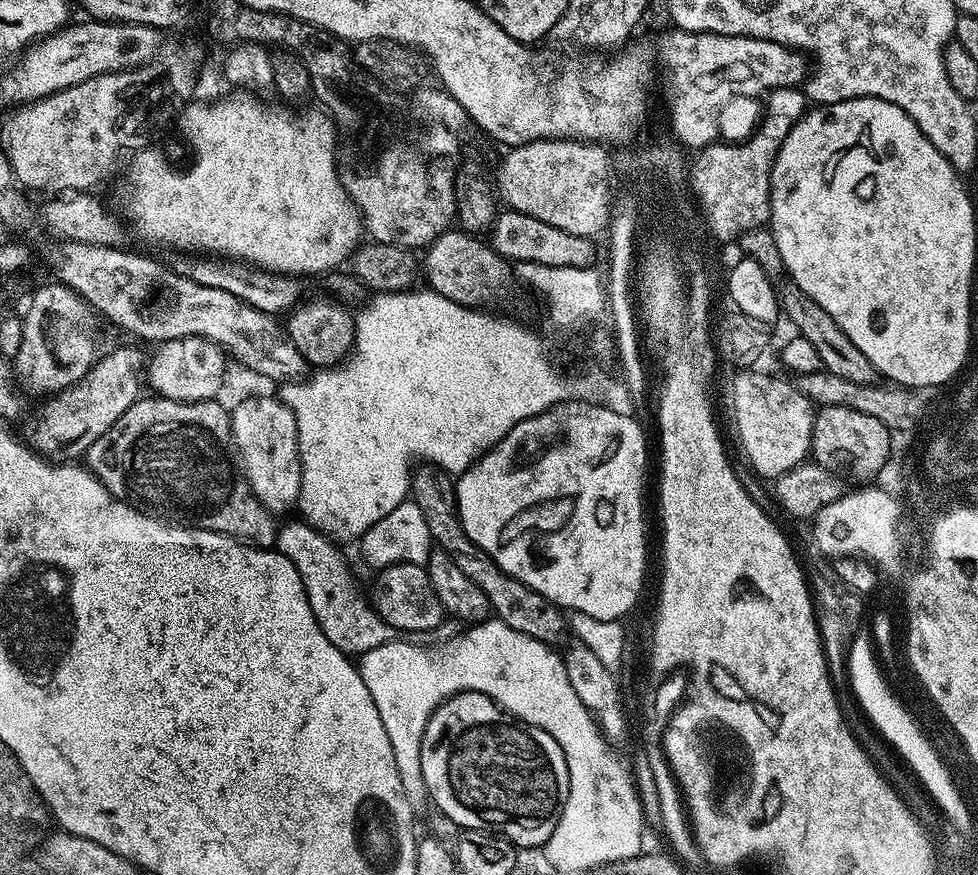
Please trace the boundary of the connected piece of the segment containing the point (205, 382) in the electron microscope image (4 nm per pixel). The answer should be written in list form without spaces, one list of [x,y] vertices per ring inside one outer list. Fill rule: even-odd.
[[[183,336],[161,341],[155,348],[156,352],[146,364],[146,382],[155,395],[161,399],[186,402],[214,398],[228,367],[228,356],[222,346],[204,336]]]

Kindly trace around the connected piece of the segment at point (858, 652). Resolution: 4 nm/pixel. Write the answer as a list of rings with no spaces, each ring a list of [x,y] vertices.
[[[858,635],[851,641],[848,649],[848,679],[856,703],[863,709],[863,715],[868,723],[887,740],[889,745],[896,746],[896,752],[916,771],[919,783],[923,787],[932,784],[932,787],[947,788],[948,779],[953,776],[950,772],[944,776],[949,768],[945,761],[940,761],[936,748],[924,740],[924,732],[916,725],[916,720],[907,712],[906,704],[894,691],[892,685],[886,679],[885,673],[878,663],[877,653],[874,651],[873,641],[867,635]]]

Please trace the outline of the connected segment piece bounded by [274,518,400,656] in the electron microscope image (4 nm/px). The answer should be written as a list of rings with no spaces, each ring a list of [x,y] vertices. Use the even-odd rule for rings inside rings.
[[[295,519],[277,527],[274,548],[298,570],[307,601],[326,638],[347,656],[361,656],[376,646],[399,639],[397,628],[383,622],[365,595],[363,598],[360,594],[343,554],[336,549],[339,547],[323,532],[305,524],[303,519]]]

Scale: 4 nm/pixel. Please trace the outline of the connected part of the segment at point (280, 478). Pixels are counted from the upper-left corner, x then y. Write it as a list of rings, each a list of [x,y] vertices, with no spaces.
[[[250,398],[230,412],[232,417],[232,443],[242,465],[242,475],[247,480],[258,502],[267,512],[279,514],[295,505],[300,498],[300,455],[294,414],[276,398]]]

